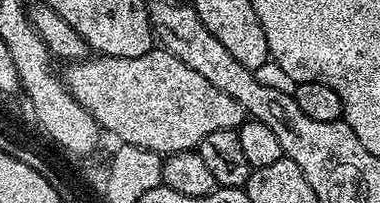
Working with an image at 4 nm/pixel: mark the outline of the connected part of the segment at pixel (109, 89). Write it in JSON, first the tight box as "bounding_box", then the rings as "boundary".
{"bounding_box":[62,49,246,156],"boundary":[[[163,49],[147,51],[142,53],[142,57],[110,57],[109,55],[89,57],[79,63],[69,62],[65,67],[67,67],[65,71],[64,68],[62,71],[65,87],[96,118],[96,122],[100,124],[107,134],[109,131],[110,134],[117,135],[117,140],[121,144],[140,146],[142,149],[159,152],[161,156],[170,155],[173,151],[191,151],[199,148],[200,143],[206,137],[210,137],[210,133],[214,133],[218,129],[237,130],[243,125],[246,118],[244,107],[238,101],[234,101],[234,97],[230,97],[230,93],[222,93],[222,89],[217,89],[216,86],[210,85],[210,81],[206,81],[206,77],[202,77],[202,73],[194,73],[194,69],[190,69],[190,65],[186,65],[186,61],[178,61],[178,57],[174,57],[169,51]]]}

